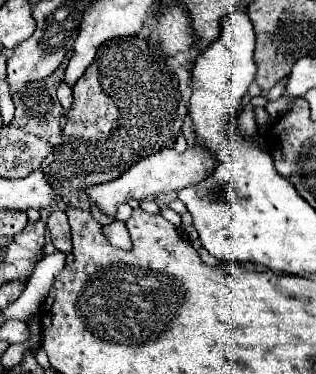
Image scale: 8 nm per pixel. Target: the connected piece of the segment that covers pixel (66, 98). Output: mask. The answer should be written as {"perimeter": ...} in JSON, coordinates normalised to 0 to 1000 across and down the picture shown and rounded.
{"perimeter":[[[193,225],[193,230],[180,235],[180,262],[187,262],[193,283],[199,283],[199,310],[193,321],[203,332],[212,316],[212,299],[225,294],[225,278],[231,278],[231,246],[225,246],[218,235],[206,235],[206,225]]]}

